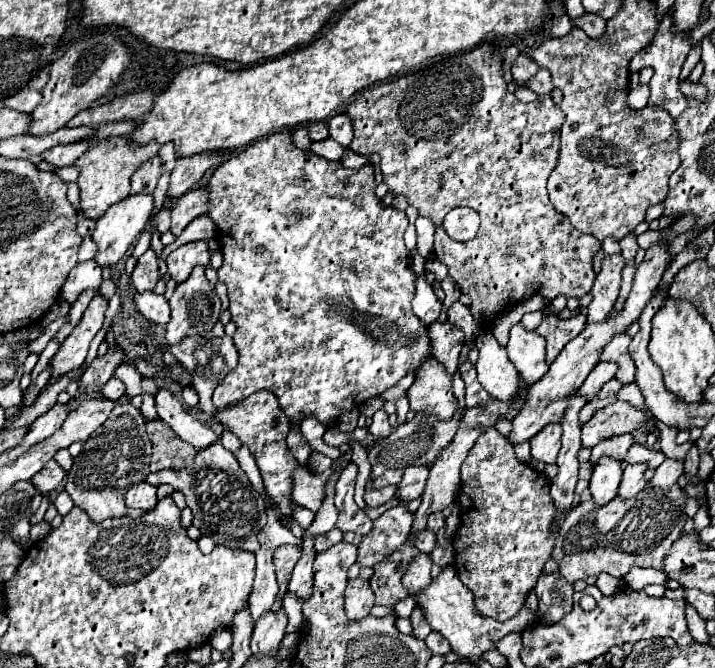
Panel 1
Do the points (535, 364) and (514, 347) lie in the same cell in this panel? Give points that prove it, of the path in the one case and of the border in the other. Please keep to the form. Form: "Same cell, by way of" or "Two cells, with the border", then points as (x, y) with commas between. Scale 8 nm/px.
Same cell, by way of (523, 360)

